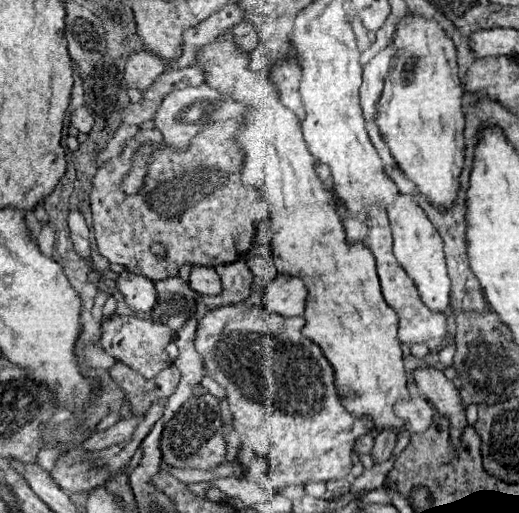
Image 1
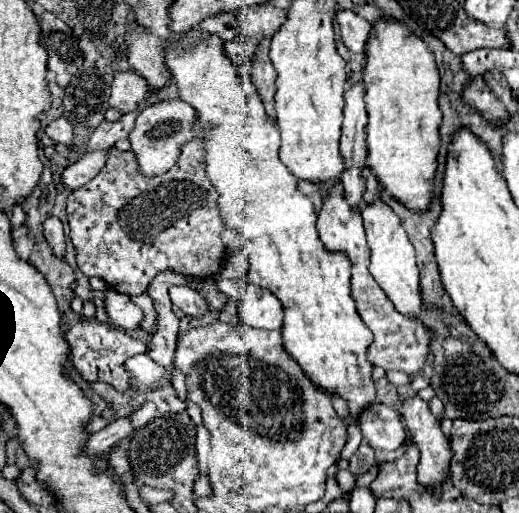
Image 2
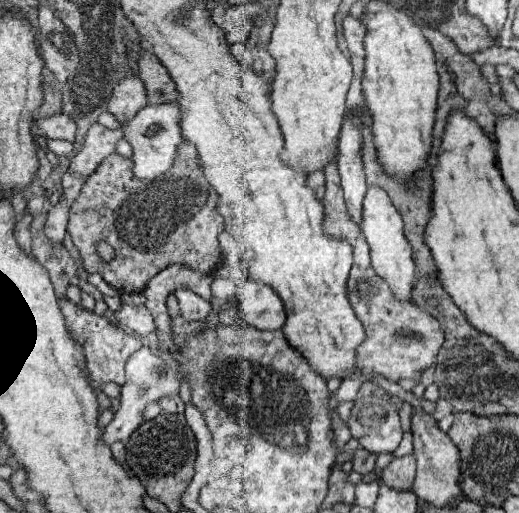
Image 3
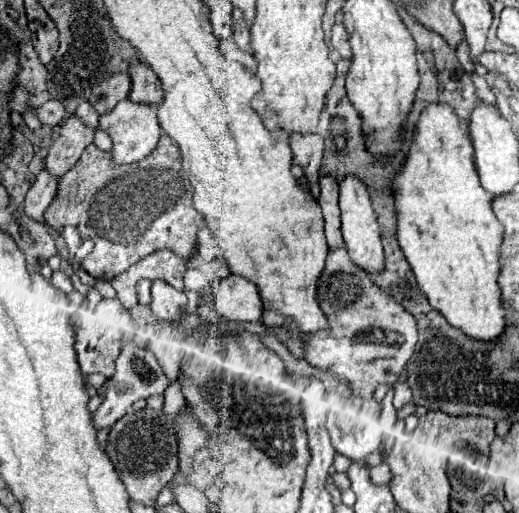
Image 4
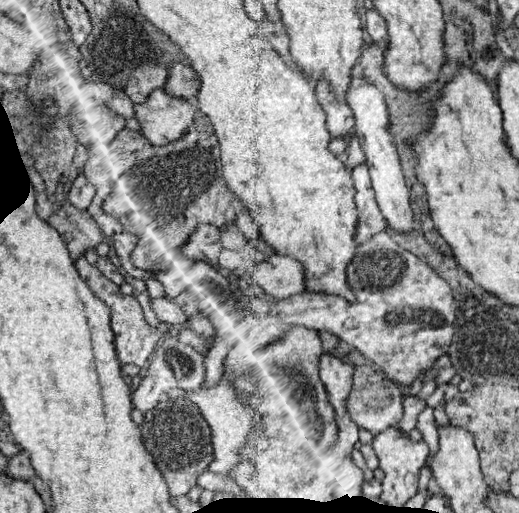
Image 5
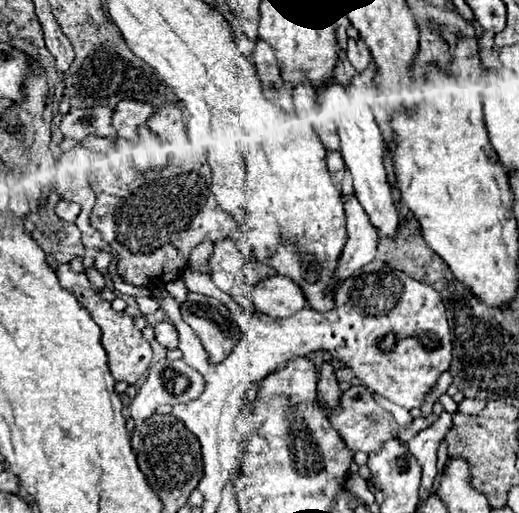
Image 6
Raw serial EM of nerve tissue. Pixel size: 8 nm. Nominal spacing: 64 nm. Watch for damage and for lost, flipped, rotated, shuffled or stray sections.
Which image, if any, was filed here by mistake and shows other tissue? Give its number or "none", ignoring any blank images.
none

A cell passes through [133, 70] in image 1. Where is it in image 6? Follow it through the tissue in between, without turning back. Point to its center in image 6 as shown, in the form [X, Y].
[129, 115]

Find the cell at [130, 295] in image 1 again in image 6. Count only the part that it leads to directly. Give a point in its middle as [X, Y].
[167, 335]

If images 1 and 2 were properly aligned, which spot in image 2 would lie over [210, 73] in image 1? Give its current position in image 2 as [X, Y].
[190, 89]

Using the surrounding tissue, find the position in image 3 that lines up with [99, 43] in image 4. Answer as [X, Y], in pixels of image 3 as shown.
[115, 55]

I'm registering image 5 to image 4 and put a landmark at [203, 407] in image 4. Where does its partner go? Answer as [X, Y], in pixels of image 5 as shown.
[236, 395]

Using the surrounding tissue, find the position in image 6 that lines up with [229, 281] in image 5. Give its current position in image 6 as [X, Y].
[223, 306]

